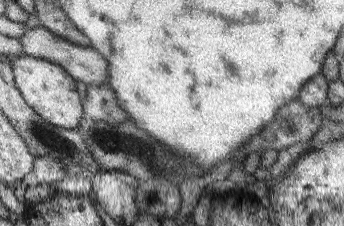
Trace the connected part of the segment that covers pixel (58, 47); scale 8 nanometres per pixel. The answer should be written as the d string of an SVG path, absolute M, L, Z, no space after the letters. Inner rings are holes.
M40 25L30 29L25 28L25 32L19 40L21 41L24 55L59 65L74 81L80 81L86 86L100 86L108 83L107 61L90 46L85 47L68 43L65 39L55 36Z

